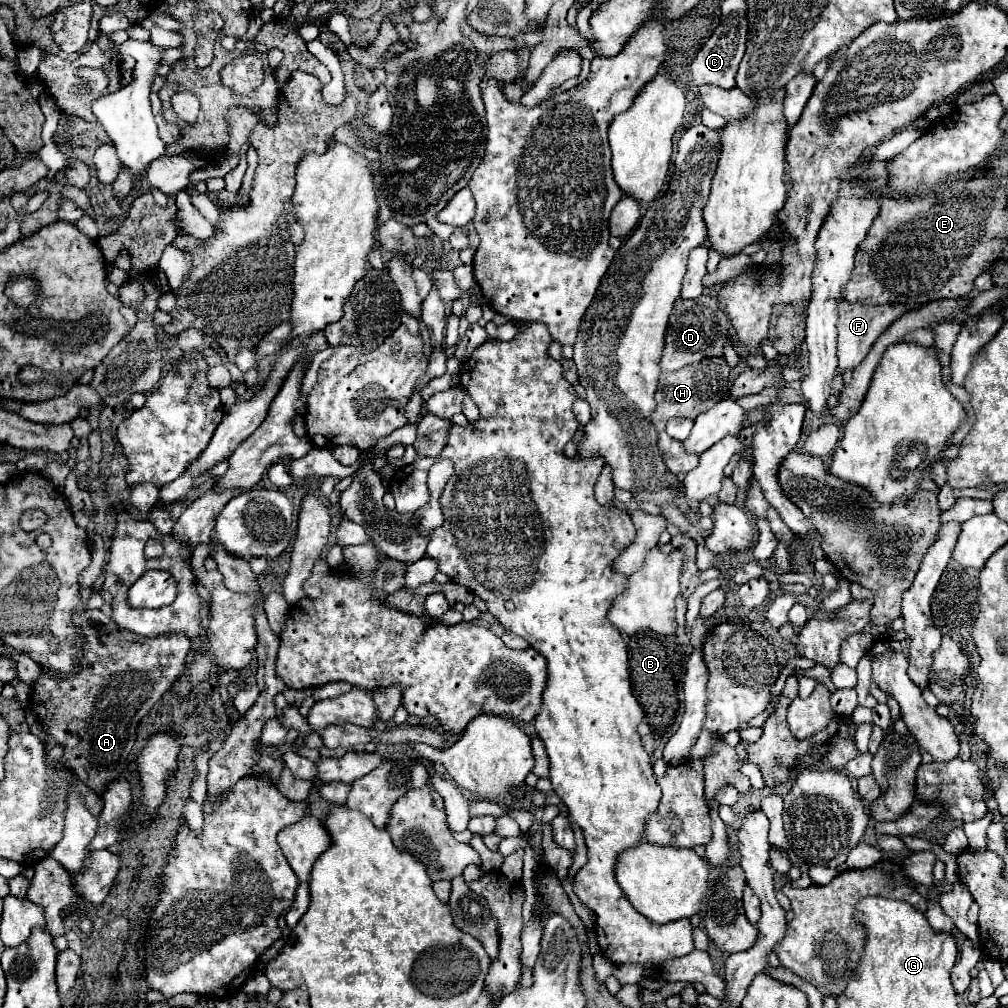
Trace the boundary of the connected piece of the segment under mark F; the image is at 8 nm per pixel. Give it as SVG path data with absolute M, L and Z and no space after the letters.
M846 299L838 305L838 361L840 361L840 373L848 367L856 367L870 351L872 343L904 313L912 311L916 307L904 305L904 303L892 303L892 305L860 305L860 303L848 303Z

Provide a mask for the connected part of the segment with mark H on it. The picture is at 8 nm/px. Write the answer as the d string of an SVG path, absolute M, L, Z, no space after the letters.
M724 357L702 359L698 363L678 369L678 371L664 371L664 373L660 373L658 391L654 395L656 409L652 413L652 421L654 421L656 429L662 431L666 421L672 417L696 419L700 413L704 413L706 409L712 409L718 401L722 401L726 397L728 389L730 389L730 367L724 361Z

